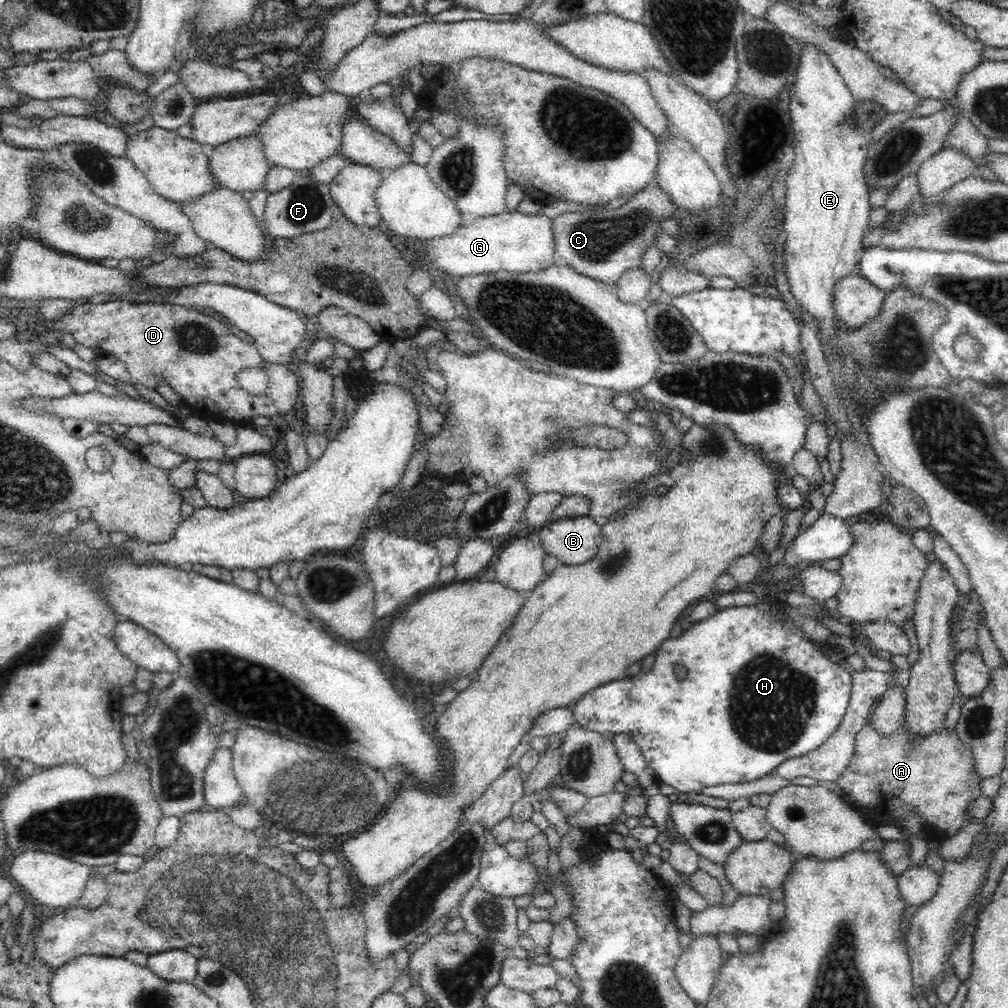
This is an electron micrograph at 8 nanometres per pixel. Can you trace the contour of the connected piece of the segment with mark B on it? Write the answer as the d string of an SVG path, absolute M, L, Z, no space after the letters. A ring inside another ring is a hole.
M584 516L548 523L537 531L536 537L540 540L545 555L554 556L561 565L574 567L587 564L596 557L602 542L601 530L601 526Z

